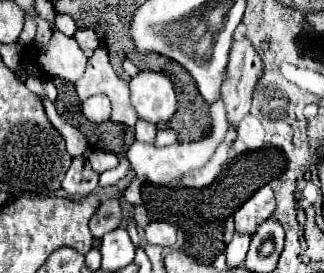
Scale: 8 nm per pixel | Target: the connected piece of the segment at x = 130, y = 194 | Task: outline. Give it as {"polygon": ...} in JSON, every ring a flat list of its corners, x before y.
{"polygon":[[133,179,131,181,131,185,127,185,127,189,125,189,125,201,131,205,131,207,137,207,137,205,141,205,141,179]]}

